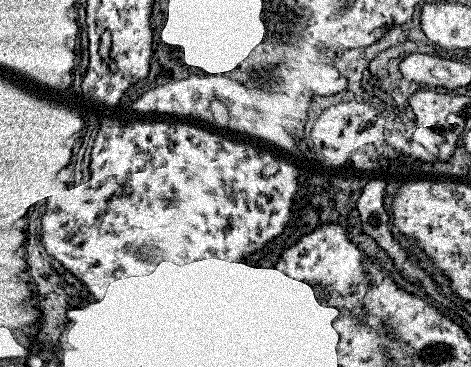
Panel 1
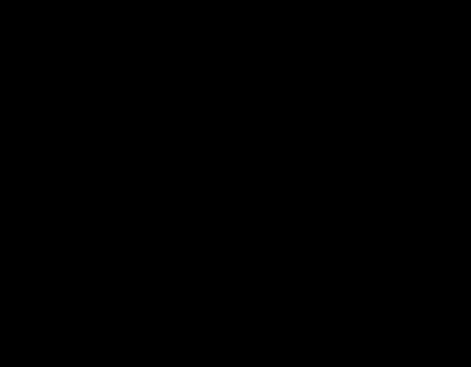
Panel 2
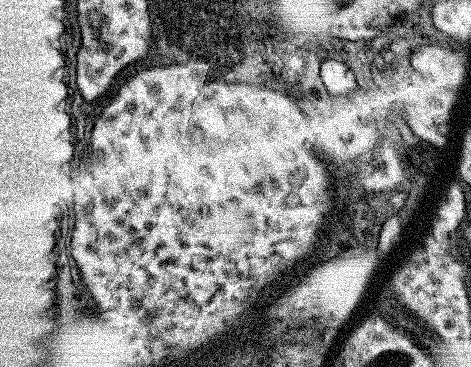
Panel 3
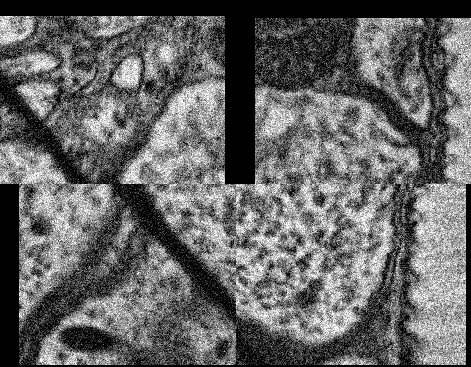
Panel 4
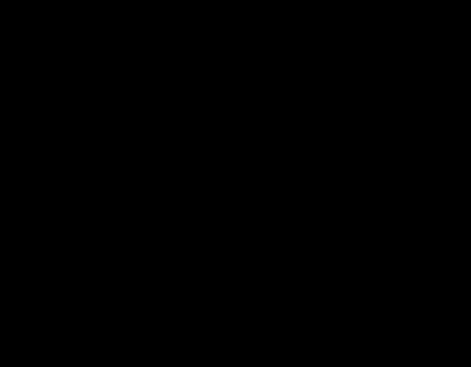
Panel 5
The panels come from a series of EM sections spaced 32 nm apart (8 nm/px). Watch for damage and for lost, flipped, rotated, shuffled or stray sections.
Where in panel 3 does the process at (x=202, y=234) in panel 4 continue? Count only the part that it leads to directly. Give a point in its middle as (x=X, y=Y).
(x=166, y=240)

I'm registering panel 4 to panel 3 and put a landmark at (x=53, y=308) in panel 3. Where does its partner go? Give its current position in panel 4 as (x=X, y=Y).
(x=409, y=307)

